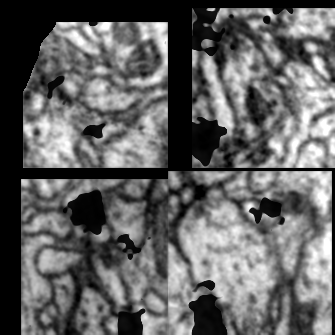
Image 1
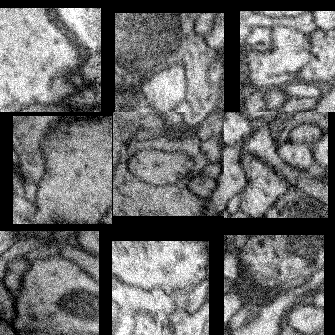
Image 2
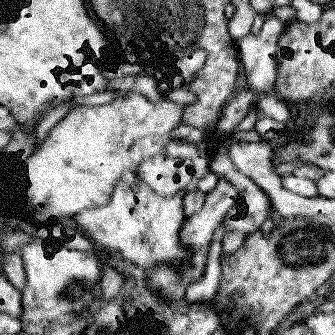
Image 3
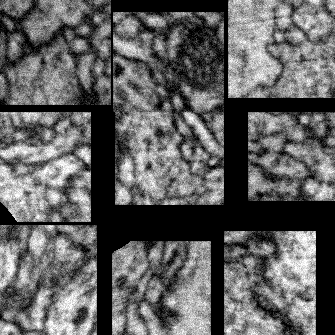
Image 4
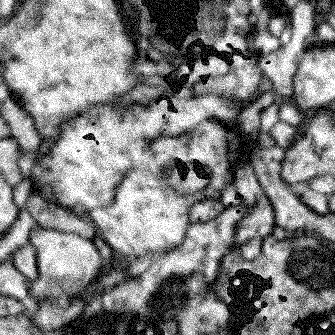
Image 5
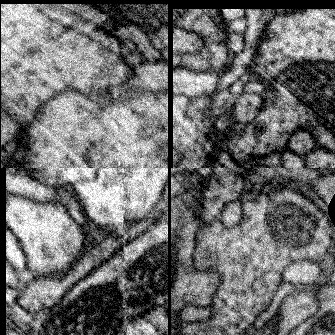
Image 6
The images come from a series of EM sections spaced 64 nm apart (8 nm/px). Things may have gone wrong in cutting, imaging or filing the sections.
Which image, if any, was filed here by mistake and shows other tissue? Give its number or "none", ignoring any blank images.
4

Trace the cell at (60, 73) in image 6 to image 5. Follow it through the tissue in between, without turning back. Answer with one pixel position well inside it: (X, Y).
(66, 49)

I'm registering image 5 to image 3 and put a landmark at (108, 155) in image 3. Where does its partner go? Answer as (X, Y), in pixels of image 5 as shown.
(123, 153)

